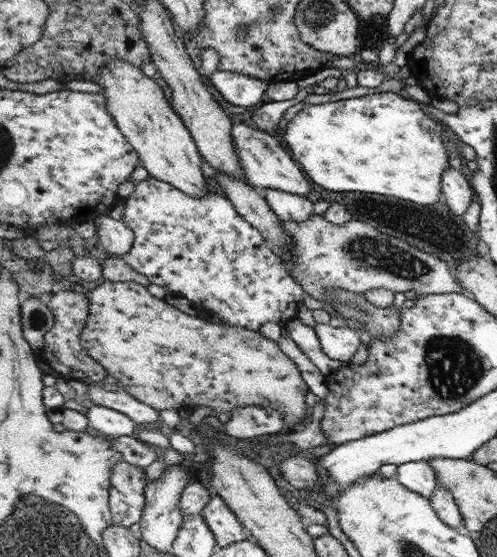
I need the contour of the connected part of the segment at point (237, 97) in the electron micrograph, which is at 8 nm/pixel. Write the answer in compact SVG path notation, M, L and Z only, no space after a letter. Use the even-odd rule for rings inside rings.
M217 70L209 78L220 95L223 95L227 102L236 107L249 108L250 105L260 103L264 91L269 87L268 83L260 79L236 72Z

